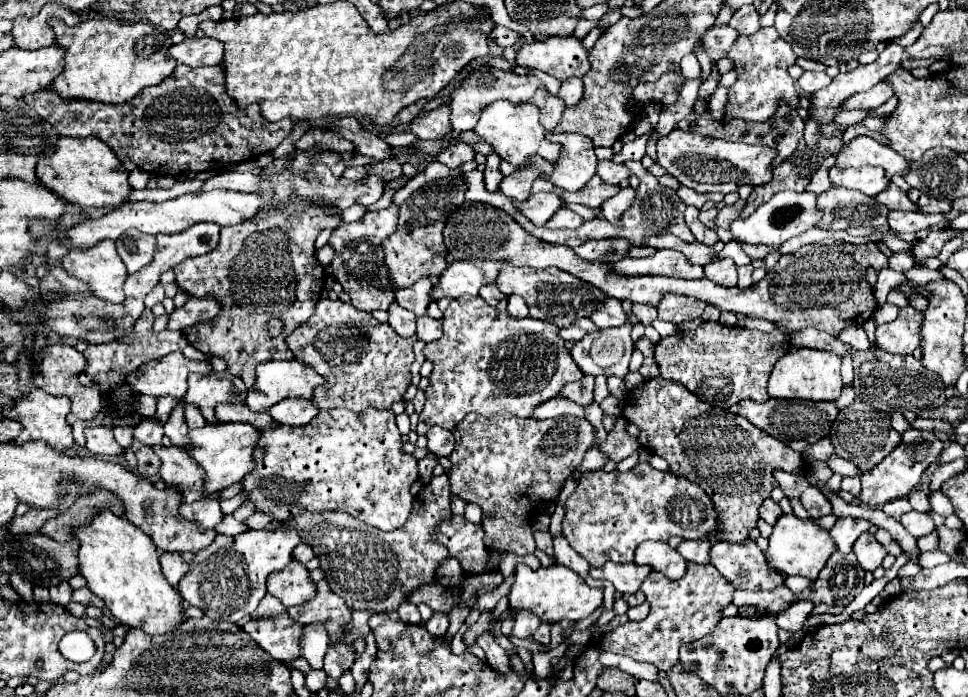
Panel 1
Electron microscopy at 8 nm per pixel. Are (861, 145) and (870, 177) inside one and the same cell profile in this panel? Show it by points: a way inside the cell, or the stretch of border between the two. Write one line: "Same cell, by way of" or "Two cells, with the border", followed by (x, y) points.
Two cells, with the border (837, 166), (845, 169), (860, 169), (866, 166), (880, 167), (881, 169), (884, 169), (884, 176), (890, 181)

